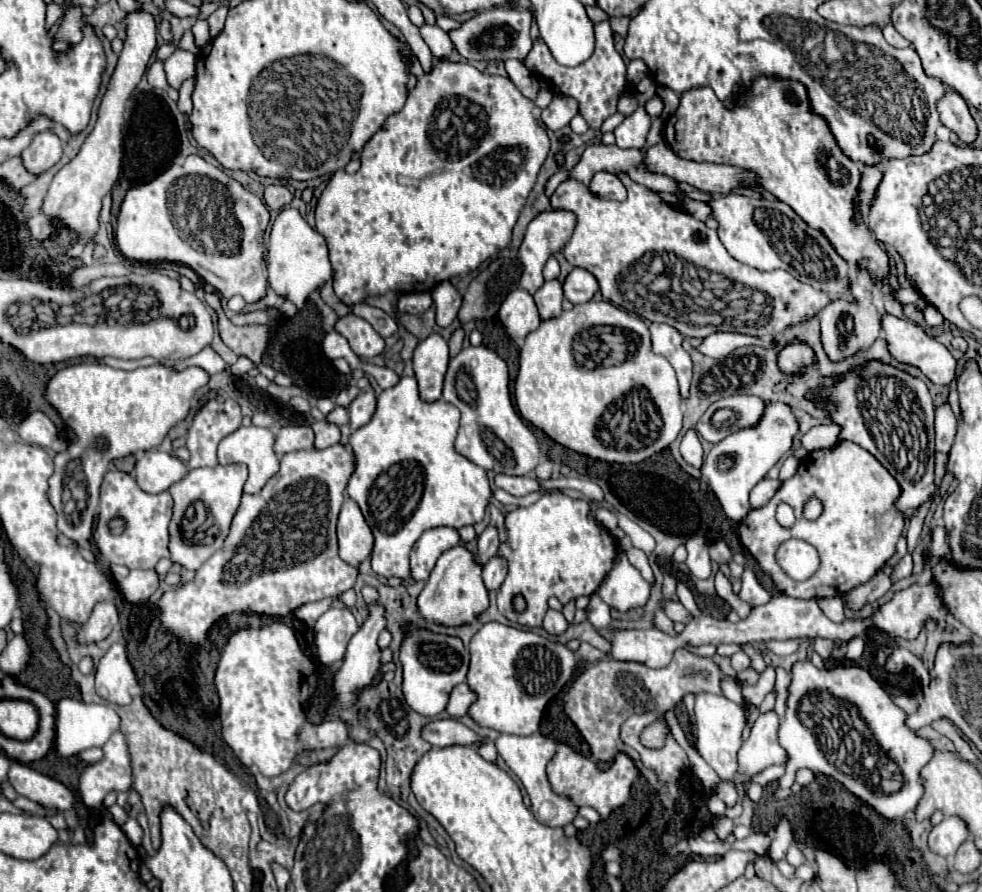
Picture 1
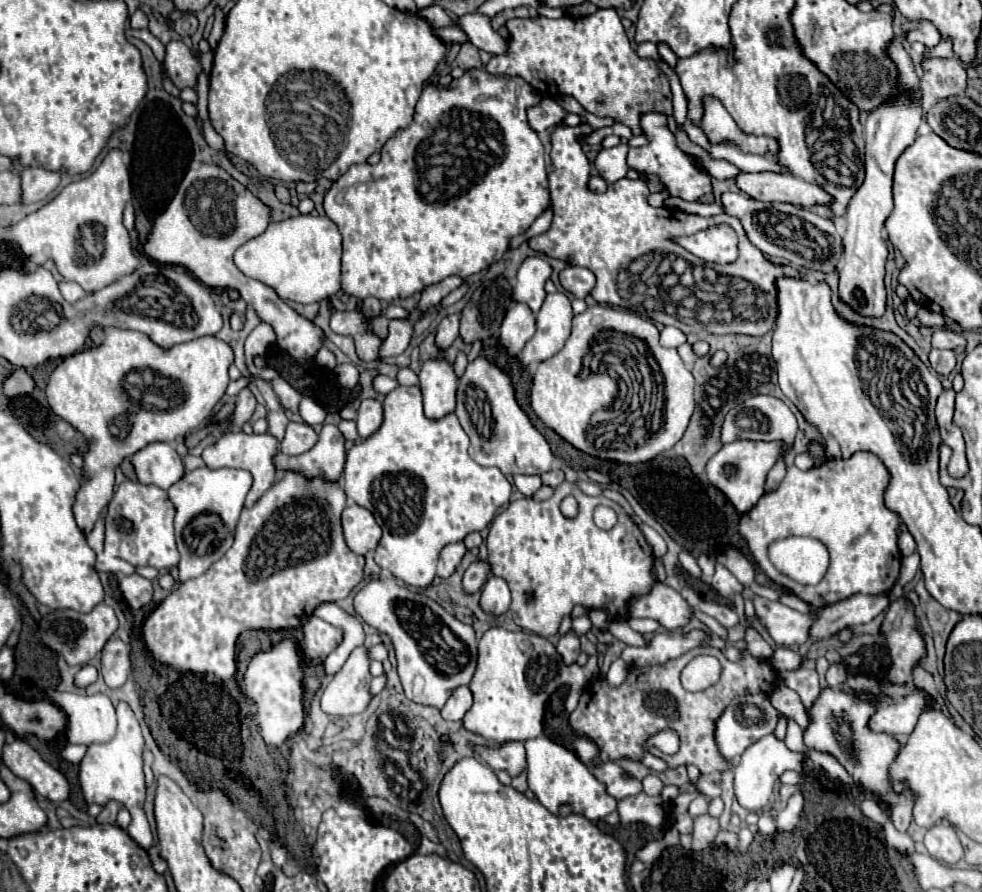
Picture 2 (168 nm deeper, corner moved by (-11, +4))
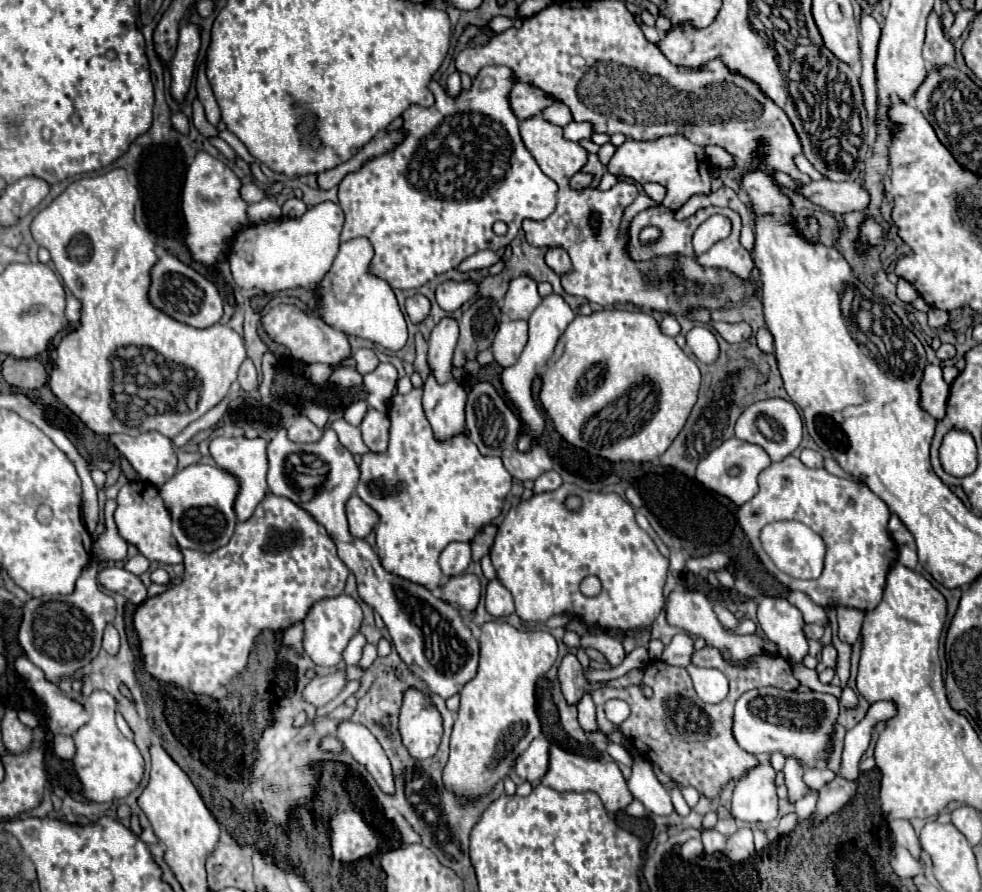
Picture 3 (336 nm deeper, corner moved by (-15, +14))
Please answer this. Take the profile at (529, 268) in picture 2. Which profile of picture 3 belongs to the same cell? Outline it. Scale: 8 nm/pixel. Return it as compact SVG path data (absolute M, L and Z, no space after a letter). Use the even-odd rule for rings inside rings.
M518 277L510 283L510 289L504 297L504 303L500 307L500 311L512 319L528 319L532 315L532 311L540 305L540 295L536 289L536 283L528 277Z

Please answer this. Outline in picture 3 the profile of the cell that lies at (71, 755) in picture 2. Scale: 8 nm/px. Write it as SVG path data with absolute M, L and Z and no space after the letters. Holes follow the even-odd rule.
M56 735L50 743L50 749L56 757L60 759L72 759L74 753L76 753L76 747L74 747L74 739L72 737L64 737L64 735Z

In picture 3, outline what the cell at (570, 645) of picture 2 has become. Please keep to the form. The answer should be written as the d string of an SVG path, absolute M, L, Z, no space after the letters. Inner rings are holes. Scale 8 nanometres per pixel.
M568 653L562 659L556 677L558 677L562 695L564 695L564 699L566 699L568 705L578 705L580 699L582 699L582 695L586 691L592 691L592 683L586 681L582 665L578 663L576 655L572 655L572 653Z

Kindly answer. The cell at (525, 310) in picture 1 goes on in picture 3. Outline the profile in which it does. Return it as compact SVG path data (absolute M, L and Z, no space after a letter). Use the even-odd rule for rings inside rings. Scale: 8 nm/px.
M504 321L498 327L498 333L490 347L494 353L494 361L500 367L512 367L518 361L524 345L526 345L526 339L528 339L526 321Z

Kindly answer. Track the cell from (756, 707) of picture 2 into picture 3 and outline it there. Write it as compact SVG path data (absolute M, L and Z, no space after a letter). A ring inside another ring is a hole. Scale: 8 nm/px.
M760 687L746 691L736 701L734 737L738 745L752 755L772 755L778 751L786 759L798 759L804 769L814 769L830 759L838 711L838 697L830 693L798 693L776 687Z

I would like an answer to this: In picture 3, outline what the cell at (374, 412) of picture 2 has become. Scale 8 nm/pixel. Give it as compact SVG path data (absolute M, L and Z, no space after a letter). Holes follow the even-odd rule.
M368 409L364 421L360 423L360 431L362 431L362 439L368 445L368 449L372 453L384 453L388 447L388 429L390 429L390 421L386 413Z

